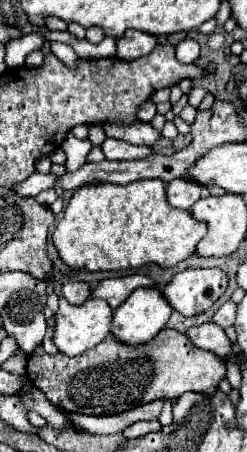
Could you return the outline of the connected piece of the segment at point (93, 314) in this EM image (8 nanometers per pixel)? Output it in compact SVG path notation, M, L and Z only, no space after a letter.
M51 271L45 276L44 280L52 284L54 292L59 295L59 310L55 312L53 344L69 356L79 356L85 350L97 346L109 334L109 326L111 326L111 318L113 318L113 310L109 308L109 304L105 304L105 300L101 300L101 298L93 298L93 300L81 304L81 306L73 306L63 297L61 285L55 281Z

